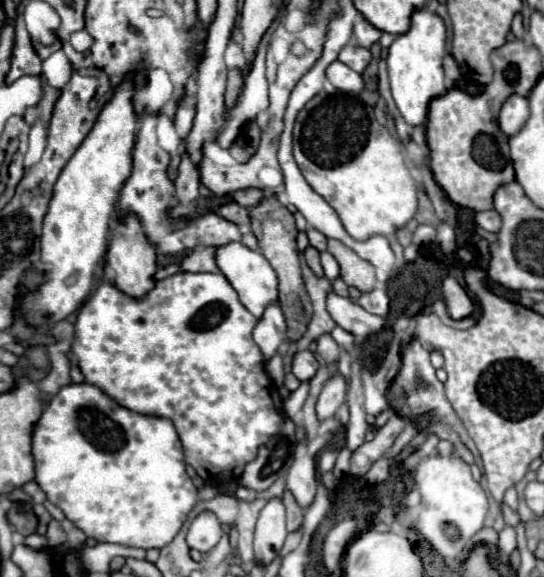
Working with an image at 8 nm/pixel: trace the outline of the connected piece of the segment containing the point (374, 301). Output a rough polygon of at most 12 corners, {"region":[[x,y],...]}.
{"region":[[383,287],[363,293],[355,303],[385,317],[389,297]]}

